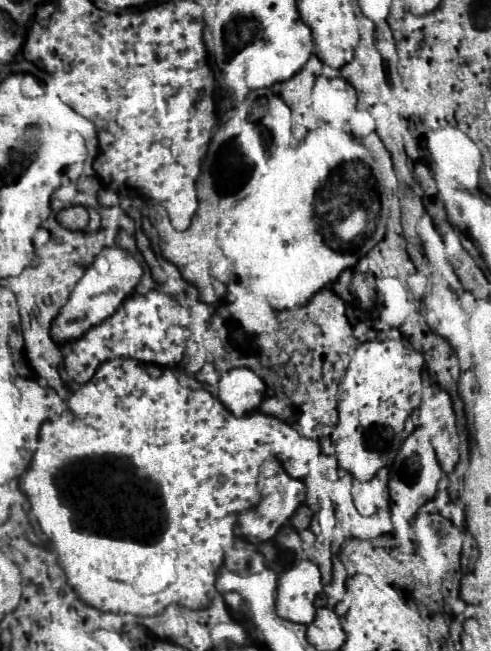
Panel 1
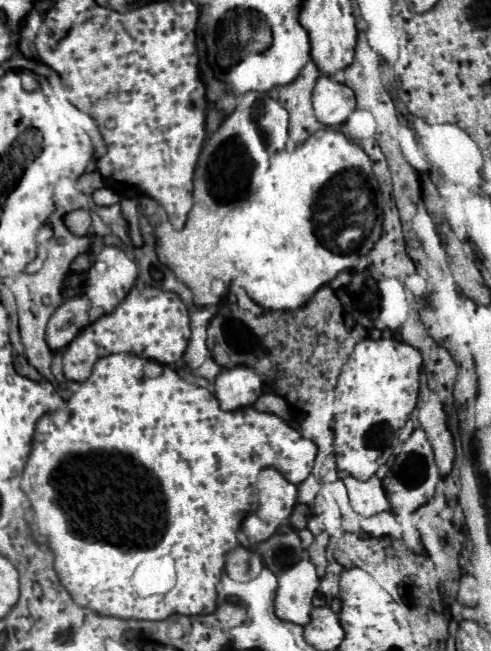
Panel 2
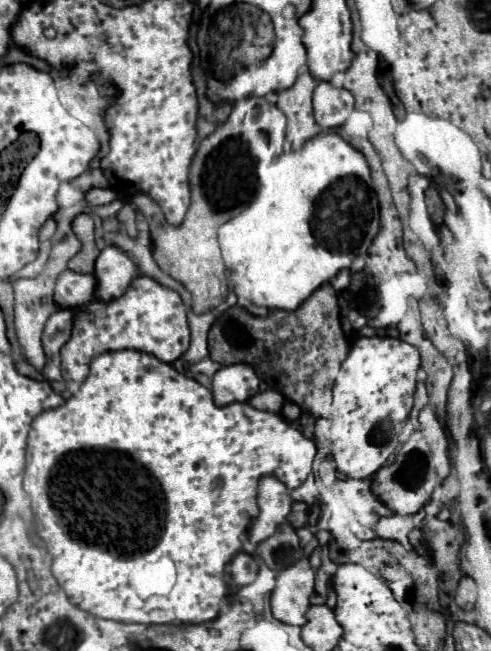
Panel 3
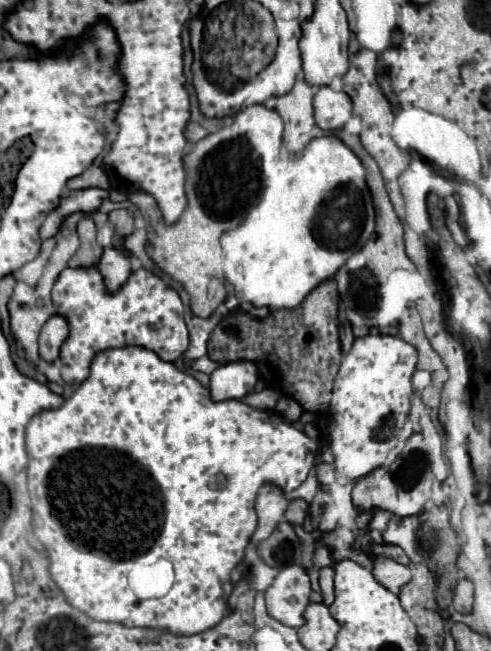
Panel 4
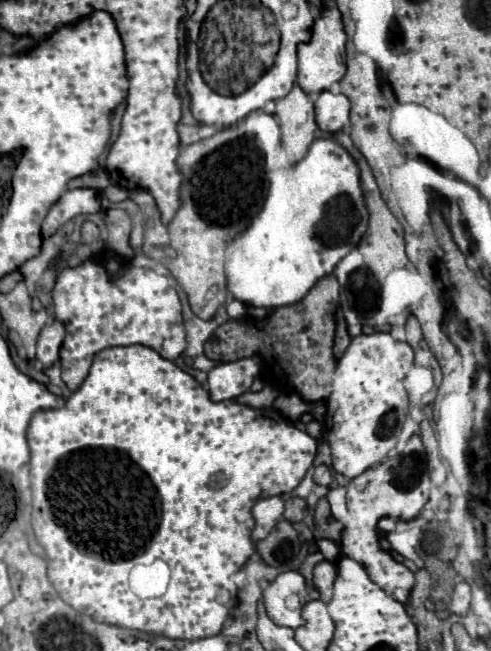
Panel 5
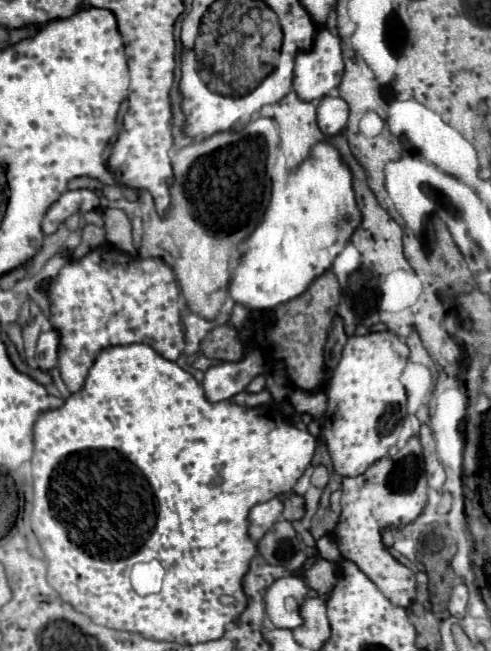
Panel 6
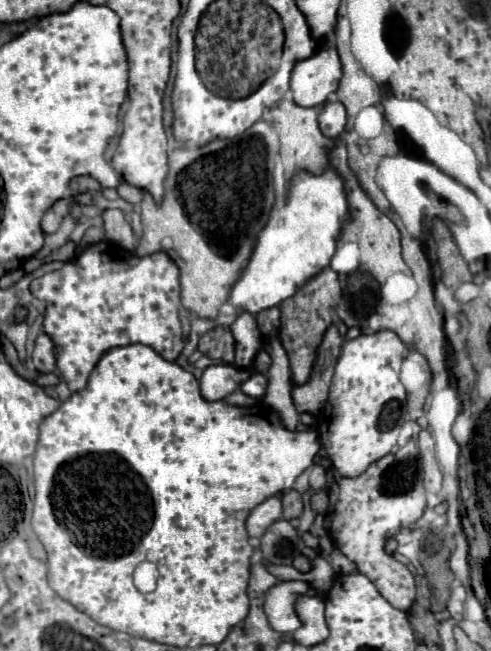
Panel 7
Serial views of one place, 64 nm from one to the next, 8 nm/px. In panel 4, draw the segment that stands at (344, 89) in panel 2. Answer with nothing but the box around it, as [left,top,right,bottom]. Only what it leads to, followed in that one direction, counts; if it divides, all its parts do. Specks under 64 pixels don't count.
[314,86,352,130]

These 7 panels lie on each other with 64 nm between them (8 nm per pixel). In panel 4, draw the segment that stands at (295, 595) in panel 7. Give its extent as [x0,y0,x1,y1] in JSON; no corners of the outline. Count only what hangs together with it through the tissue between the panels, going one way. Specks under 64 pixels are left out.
[266,566,310,626]

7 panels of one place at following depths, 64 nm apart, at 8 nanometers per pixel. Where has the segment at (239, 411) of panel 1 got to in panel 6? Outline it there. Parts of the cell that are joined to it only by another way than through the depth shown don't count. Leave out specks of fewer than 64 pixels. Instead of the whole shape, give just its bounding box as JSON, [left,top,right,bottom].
[204,348,266,402]

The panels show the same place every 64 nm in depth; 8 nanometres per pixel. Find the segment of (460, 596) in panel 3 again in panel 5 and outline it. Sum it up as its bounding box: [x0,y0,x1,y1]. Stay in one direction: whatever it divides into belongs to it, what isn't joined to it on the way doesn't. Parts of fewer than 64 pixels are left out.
[450,582,472,616]

